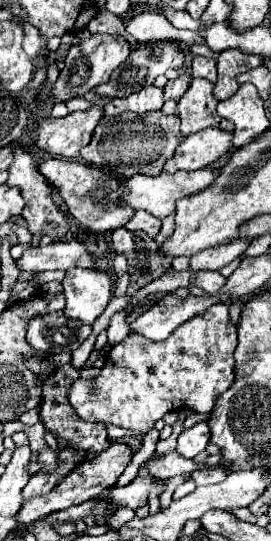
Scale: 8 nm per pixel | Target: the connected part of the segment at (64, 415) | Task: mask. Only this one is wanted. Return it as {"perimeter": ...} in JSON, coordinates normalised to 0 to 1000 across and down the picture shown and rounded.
{"perimeter":[[[232,675],[225,682],[210,682],[181,701],[173,701],[173,712],[159,708],[159,749],[151,749],[151,771],[159,771],[159,782],[166,789],[188,797],[188,800],[218,800],[232,811],[255,815],[255,826],[277,826],[292,834],[321,834],[321,848],[336,848],[351,837],[395,830],[395,797],[387,797],[387,786],[380,782],[328,782],[328,778],[306,778],[292,774],[255,741],[247,741],[247,719],[262,715],[262,704],[277,704],[292,697],[292,686],[269,682],[262,675]]]}

